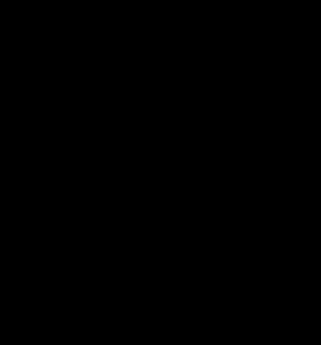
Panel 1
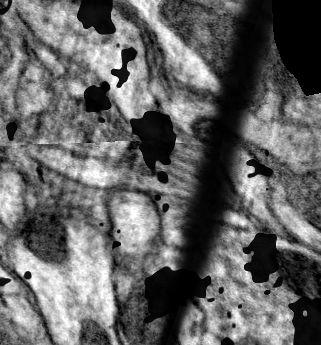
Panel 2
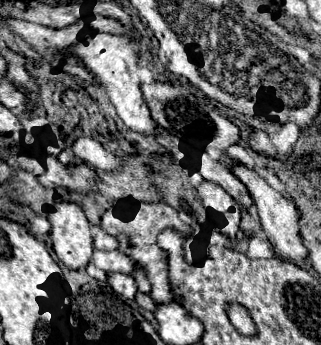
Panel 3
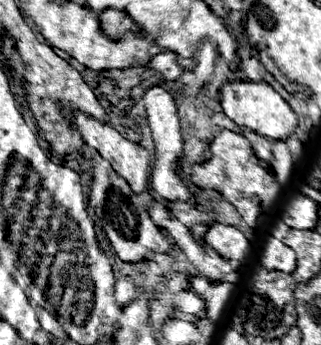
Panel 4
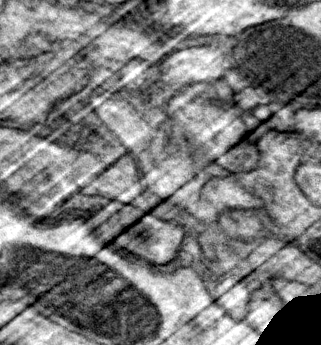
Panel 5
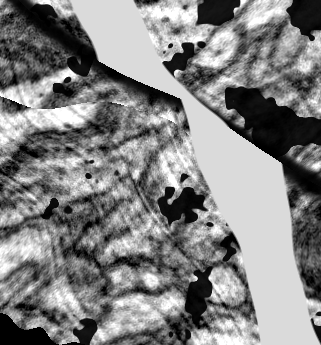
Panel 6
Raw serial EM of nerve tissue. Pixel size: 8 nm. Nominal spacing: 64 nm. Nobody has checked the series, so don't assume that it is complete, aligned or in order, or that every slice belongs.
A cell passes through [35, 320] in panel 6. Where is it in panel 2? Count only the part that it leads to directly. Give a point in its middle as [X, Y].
[31, 97]

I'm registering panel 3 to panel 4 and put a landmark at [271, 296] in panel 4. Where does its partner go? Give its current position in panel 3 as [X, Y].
[294, 323]

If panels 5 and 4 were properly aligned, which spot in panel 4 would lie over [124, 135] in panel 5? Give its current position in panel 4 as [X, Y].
[158, 125]

